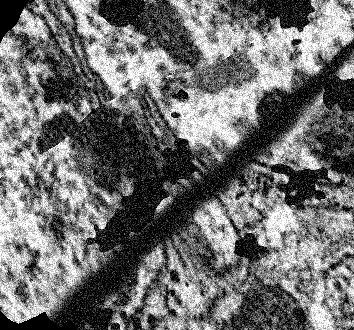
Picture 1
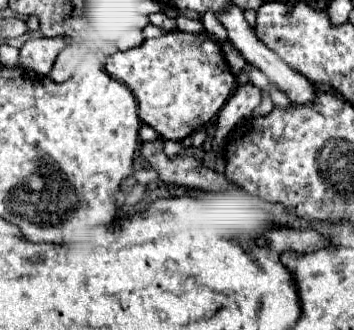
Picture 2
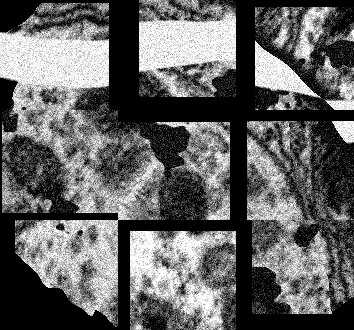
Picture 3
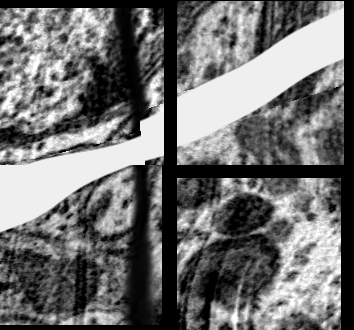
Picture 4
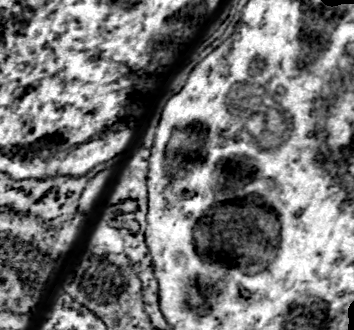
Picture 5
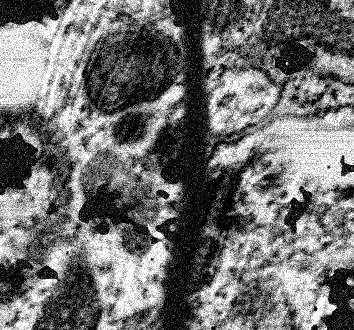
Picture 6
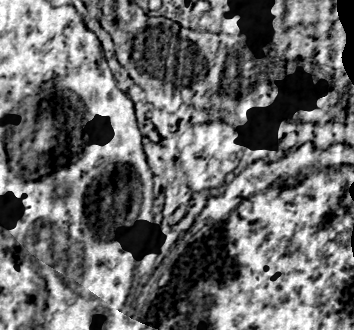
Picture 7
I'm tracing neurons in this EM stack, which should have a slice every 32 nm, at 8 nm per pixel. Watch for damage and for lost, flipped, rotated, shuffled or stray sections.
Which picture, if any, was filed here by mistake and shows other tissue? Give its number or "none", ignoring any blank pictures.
2

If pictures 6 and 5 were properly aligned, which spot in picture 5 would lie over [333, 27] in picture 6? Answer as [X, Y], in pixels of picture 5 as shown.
[20, 258]

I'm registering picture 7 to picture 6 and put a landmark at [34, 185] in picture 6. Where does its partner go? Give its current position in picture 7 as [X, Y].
[6, 278]

